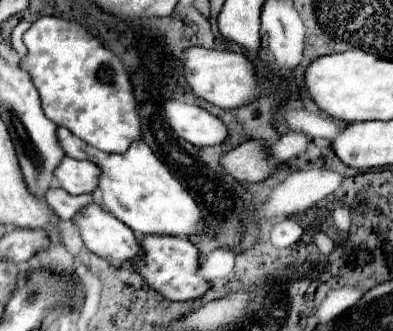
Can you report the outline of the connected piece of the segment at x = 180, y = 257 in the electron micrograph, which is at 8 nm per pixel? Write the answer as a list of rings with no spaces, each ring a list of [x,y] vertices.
[[[144,236],[144,238],[140,238],[140,244],[144,244],[144,264],[140,264],[140,268],[136,268],[136,270],[164,298],[176,300],[176,302],[198,300],[208,292],[210,282],[198,274],[200,252],[190,240],[170,238],[170,236],[162,236],[162,238],[160,236]]]

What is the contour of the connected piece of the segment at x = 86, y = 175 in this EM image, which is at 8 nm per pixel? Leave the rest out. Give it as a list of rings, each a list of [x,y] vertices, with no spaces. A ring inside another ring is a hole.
[[[68,156],[56,168],[56,178],[60,180],[60,186],[70,194],[94,192],[100,182],[100,176],[102,170],[96,164],[88,160],[74,160]]]

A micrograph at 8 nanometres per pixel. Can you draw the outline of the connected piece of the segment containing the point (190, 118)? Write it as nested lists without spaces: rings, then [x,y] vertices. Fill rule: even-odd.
[[[168,100],[164,104],[164,116],[178,136],[198,148],[218,146],[228,138],[226,124],[196,104]]]

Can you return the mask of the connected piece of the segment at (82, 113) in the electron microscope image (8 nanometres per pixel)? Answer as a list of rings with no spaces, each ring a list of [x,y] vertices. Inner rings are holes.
[[[42,16],[24,34],[24,44],[28,48],[28,54],[20,60],[20,68],[30,74],[40,94],[42,110],[52,122],[66,126],[78,138],[102,152],[126,152],[132,140],[142,140],[142,122],[136,110],[130,74],[126,72],[122,60],[98,38],[94,38],[84,26],[56,16]]]

